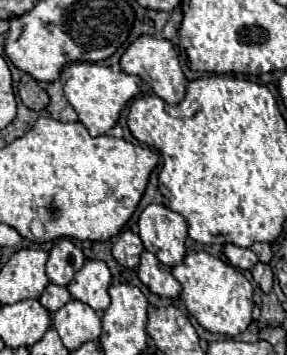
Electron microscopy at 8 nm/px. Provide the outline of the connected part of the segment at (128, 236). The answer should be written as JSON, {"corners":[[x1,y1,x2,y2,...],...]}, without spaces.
{"corners":[[123,230,123,232,117,236,117,240,115,240,111,252,113,252,113,258,115,258,121,266,125,266,125,268,137,268,139,256,141,256,141,252,143,252,143,242,141,242,141,238,139,238,135,232]]}

